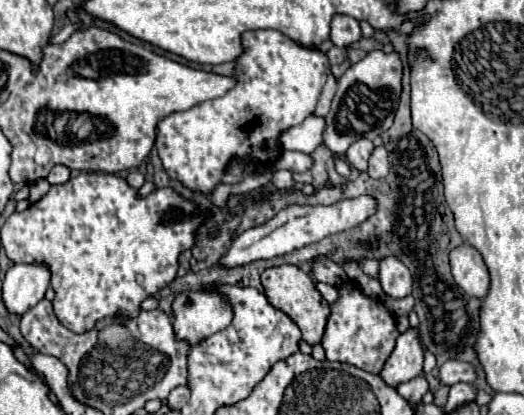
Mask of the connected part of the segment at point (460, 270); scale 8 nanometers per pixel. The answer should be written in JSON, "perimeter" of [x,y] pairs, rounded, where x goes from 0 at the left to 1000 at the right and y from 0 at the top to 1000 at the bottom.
{"perimeter":[[[884,586],[868,600],[861,600],[857,639],[861,639],[861,658],[872,677],[872,687],[887,706],[899,706],[899,716],[910,716],[910,720],[929,711],[933,658],[929,658],[918,610],[903,590]]]}

